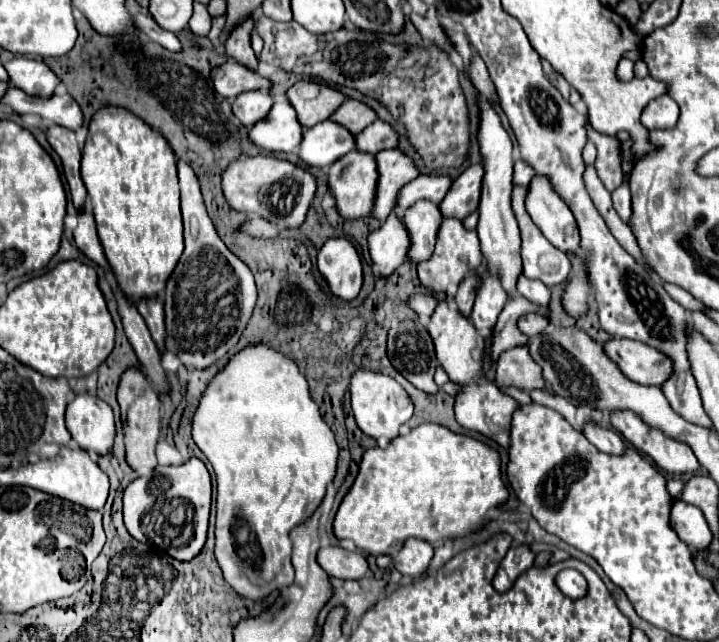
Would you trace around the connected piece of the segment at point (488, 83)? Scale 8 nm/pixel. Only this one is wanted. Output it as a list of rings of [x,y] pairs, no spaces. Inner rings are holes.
[[[474,51],[474,55],[469,68],[469,74],[473,86],[481,93],[489,97],[495,104],[500,105],[500,100],[495,92],[495,86],[490,78],[488,69],[480,57]]]

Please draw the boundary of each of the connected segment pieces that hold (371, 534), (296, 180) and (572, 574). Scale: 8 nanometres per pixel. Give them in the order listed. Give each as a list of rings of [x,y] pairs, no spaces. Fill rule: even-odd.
[[[423,423],[411,429],[411,433],[395,437],[385,449],[375,447],[365,451],[359,475],[339,505],[333,531],[339,539],[351,539],[371,555],[391,553],[395,547],[399,553],[409,537],[435,543],[477,533],[487,523],[487,511],[503,507],[507,499],[509,491],[501,479],[501,455],[497,449],[469,435],[453,433],[443,425]]]
[[[257,155],[229,163],[221,175],[221,187],[225,201],[235,211],[251,211],[277,225],[279,229],[295,229],[305,221],[305,213],[313,201],[315,177],[289,161],[281,161],[271,155]]]
[[[563,569],[563,571],[557,575],[555,583],[557,583],[559,589],[561,589],[567,597],[571,597],[571,599],[579,599],[579,597],[583,597],[583,593],[587,593],[585,577],[583,577],[579,571],[573,571],[573,569]]]

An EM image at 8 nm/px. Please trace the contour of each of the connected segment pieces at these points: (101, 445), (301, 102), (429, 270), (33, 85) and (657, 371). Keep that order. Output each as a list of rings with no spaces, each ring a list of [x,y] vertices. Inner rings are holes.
[[[79,393],[67,405],[67,429],[73,441],[95,455],[107,455],[115,441],[115,419],[111,407],[95,395]]]
[[[299,81],[287,91],[287,99],[297,113],[301,127],[307,129],[327,119],[343,103],[345,97],[331,87],[311,81]]]
[[[445,219],[441,223],[441,227],[439,227],[439,233],[437,233],[435,251],[433,251],[433,255],[427,261],[423,261],[417,267],[417,275],[419,275],[419,281],[421,281],[421,285],[425,289],[429,289],[433,293],[447,293],[447,289],[451,285],[459,285],[481,263],[483,263],[483,255],[479,251],[477,233],[475,231],[467,231],[461,221]]]
[[[15,57],[5,63],[5,69],[11,77],[11,85],[35,97],[51,97],[61,83],[45,63],[35,59]]]
[[[609,339],[603,351],[625,377],[641,385],[661,385],[671,373],[671,359],[641,341]]]

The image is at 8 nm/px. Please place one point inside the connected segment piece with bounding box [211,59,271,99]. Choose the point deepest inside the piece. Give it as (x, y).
(230, 79)

